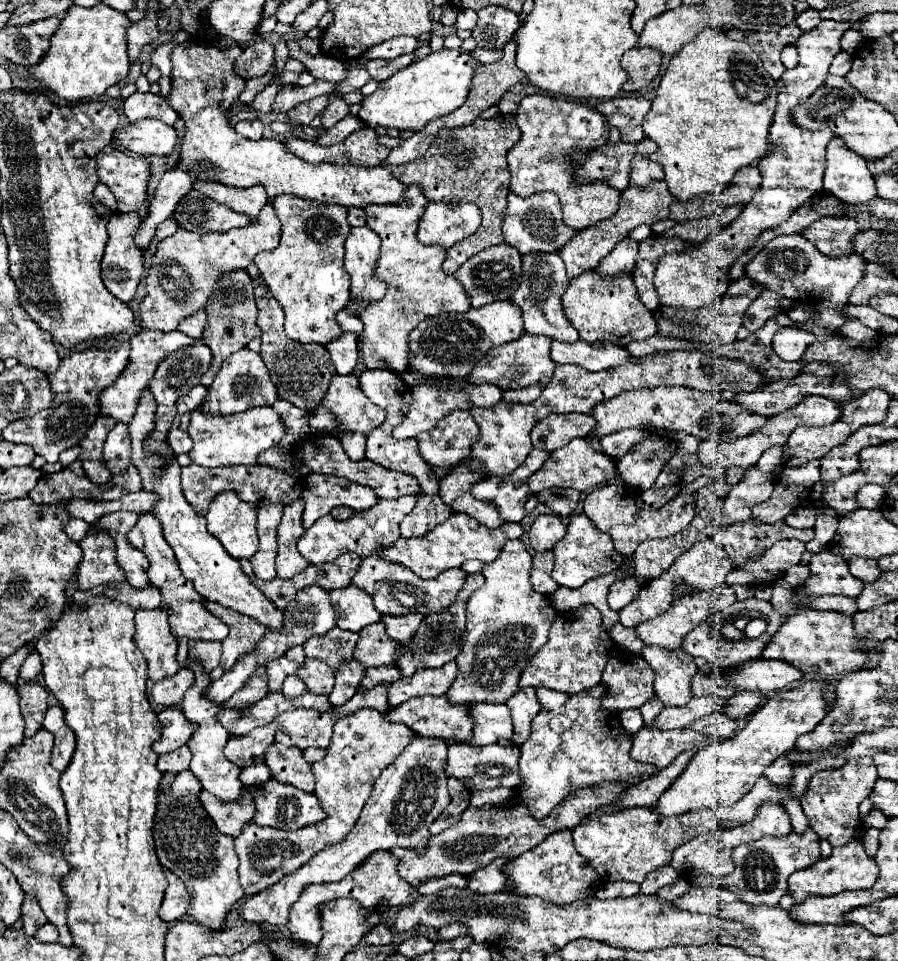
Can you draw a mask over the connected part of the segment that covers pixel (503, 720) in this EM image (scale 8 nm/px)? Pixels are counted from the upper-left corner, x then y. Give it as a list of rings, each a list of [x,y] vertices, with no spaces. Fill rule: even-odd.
[[[473,702],[469,704],[469,712],[473,718],[473,736],[471,740],[443,740],[445,744],[473,744],[485,746],[493,744],[499,738],[511,740],[513,726],[507,704],[497,702]]]

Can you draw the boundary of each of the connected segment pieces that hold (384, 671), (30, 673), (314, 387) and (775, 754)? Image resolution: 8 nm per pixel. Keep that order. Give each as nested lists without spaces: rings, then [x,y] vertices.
[[[379,666],[379,668],[369,668],[369,674],[359,687],[359,692],[369,690],[381,682],[395,682],[401,678],[401,672],[395,666]]]
[[[31,652],[31,654],[25,658],[19,676],[29,682],[29,680],[33,680],[33,678],[39,676],[39,674],[41,674],[41,656],[39,656],[37,652]]]
[[[255,280],[255,300],[259,306],[257,326],[261,328],[261,356],[265,366],[269,368],[271,382],[277,386],[279,398],[295,404],[297,408],[313,412],[321,404],[335,374],[335,366],[329,358],[327,348],[323,344],[299,344],[285,334],[283,308],[273,298],[263,280]]]
[[[803,680],[795,690],[777,692],[733,738],[709,744],[695,752],[685,772],[679,774],[679,778],[667,788],[667,792],[663,792],[663,796],[659,796],[651,810],[659,812],[661,816],[679,816],[691,810],[735,804],[753,788],[755,780],[763,774],[763,768],[787,752],[787,748],[793,748],[801,734],[811,732],[819,720],[823,720],[827,708],[823,708],[823,700],[819,700],[819,688],[823,688],[821,680]]]

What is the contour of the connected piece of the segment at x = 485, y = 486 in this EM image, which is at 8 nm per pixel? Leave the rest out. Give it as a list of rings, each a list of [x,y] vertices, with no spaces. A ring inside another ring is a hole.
[[[533,450],[531,456],[507,476],[489,476],[483,482],[475,484],[473,494],[479,500],[493,500],[507,522],[521,522],[525,516],[525,502],[533,496],[527,486],[529,476],[533,476],[549,458],[545,450]]]

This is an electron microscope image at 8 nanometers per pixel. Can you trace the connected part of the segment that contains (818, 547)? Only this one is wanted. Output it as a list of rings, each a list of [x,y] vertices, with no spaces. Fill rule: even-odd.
[[[817,508],[817,522],[815,522],[815,538],[811,542],[805,544],[807,552],[821,552],[827,542],[833,538],[833,534],[837,532],[837,522],[839,518],[835,516],[835,512],[831,512],[831,508]]]

